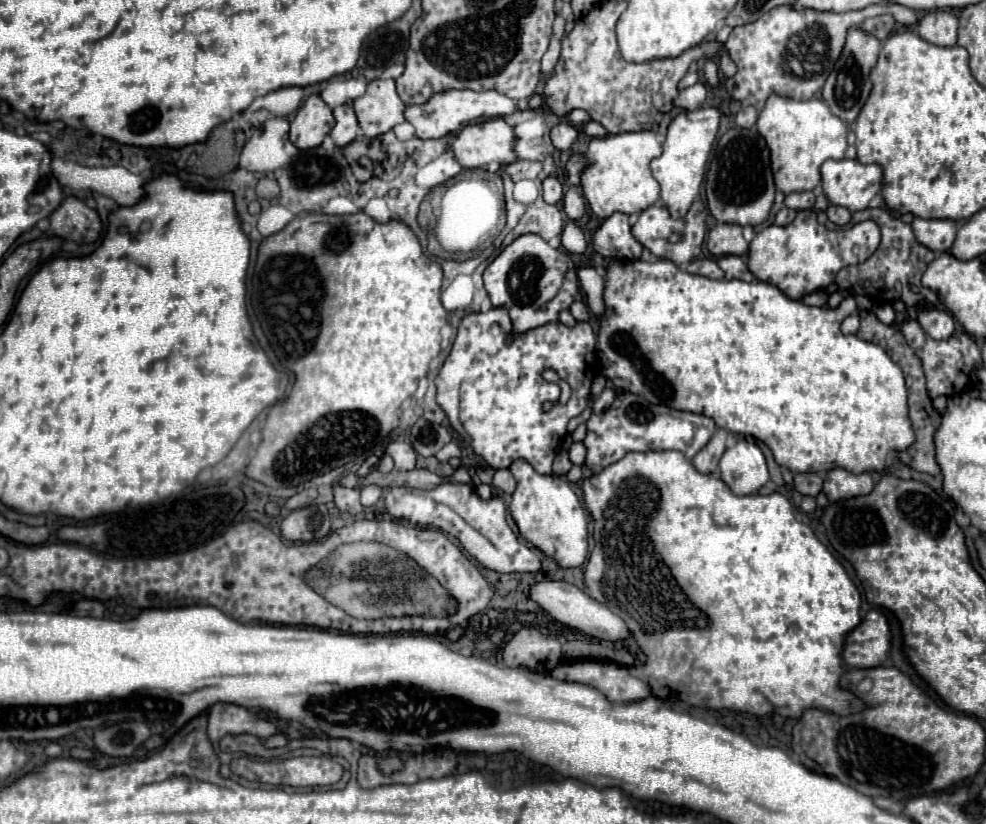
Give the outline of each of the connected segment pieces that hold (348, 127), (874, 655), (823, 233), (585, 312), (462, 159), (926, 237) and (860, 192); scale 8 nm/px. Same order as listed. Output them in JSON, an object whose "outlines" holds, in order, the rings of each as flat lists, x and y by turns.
{"outlines":[[[339,105,333,109,335,115,335,127,331,129,331,139,335,141,335,145,345,147,349,145,357,133,359,133,359,125,357,125,357,117,351,105]],[[869,611,863,623,855,627,845,639,843,659,849,667,877,667,891,649,889,621,881,611]],[[799,211,789,225,771,225,757,233,757,237,749,243,749,271,759,281,775,285,795,301,835,283,839,269,863,263,863,259,867,261,881,243,881,231,873,221,857,223,845,231,829,231,815,219,815,211]],[[583,301,573,303,573,305,569,307,569,311,571,311,571,315,573,315,577,321,589,321,589,309,587,309,587,305,585,305]],[[489,119,463,127,449,151,463,169,483,167,491,161,507,165,515,159,513,141,513,129,503,119]],[[915,217,911,227,913,227,913,233,917,235,917,241,925,243,925,247,929,247,931,251,949,251,957,235,957,225,947,219]],[[829,159,821,165,825,197,831,205,839,205,849,211,867,209,869,201,881,189,881,177,883,173,879,165,863,165,857,159]]]}

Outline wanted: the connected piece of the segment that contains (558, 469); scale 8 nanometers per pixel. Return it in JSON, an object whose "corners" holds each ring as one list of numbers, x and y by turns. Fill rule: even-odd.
{"corners":[[567,449,559,451,557,457,555,457,555,461,553,461,553,473,565,477,571,467,573,467,573,463,571,463,571,459,569,459,569,451,567,451]]}

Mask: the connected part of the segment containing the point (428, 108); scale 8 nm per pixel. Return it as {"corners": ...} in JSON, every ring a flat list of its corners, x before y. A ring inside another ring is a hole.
{"corners":[[441,91,433,95,423,105,407,105,405,107,405,119,415,127,415,137,419,139,439,139,455,129,459,129,463,123,475,121,479,117,505,117,515,111,513,99,499,91]]}

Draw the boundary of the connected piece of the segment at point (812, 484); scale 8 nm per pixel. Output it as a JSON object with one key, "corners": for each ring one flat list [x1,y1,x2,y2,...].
{"corners":[[797,473,793,483,795,491,807,497,817,497,821,493,821,485,823,485,823,479,817,473]]}

